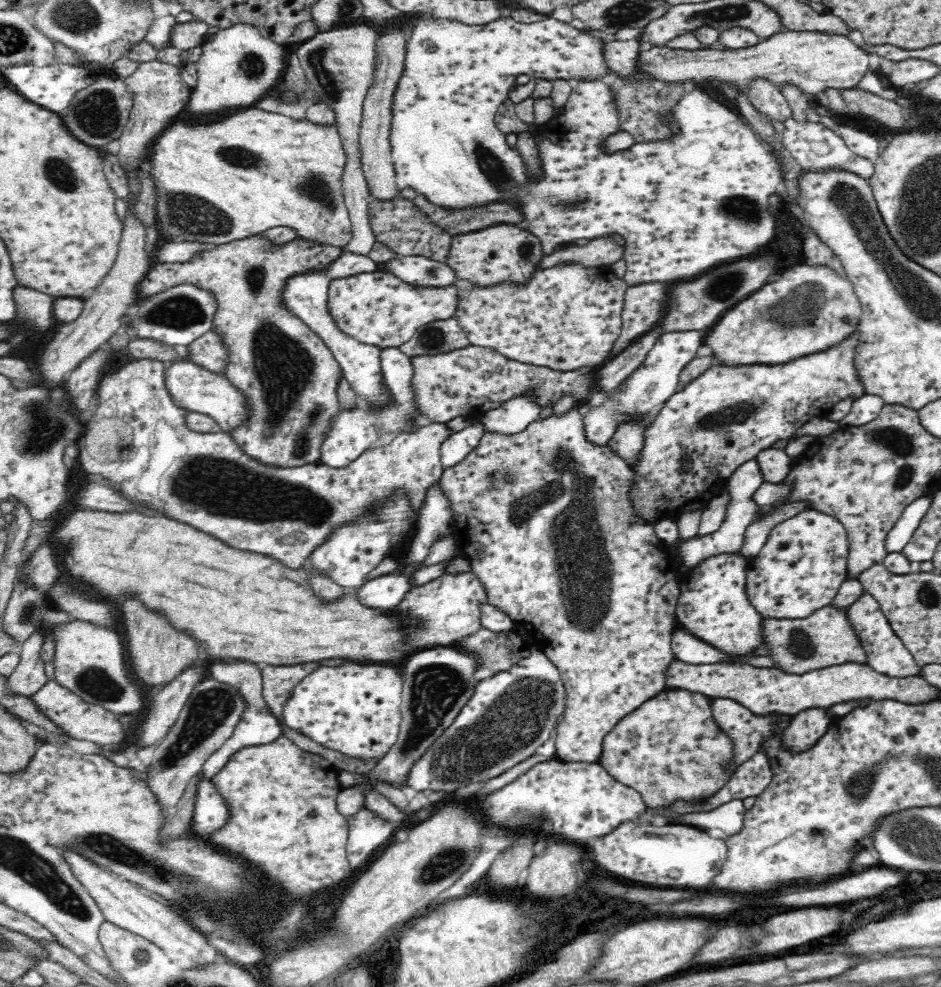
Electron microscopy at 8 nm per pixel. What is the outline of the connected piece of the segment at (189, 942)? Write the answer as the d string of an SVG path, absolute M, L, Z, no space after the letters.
M64 851L63 854L76 878L86 887L98 908L104 913L105 920L153 942L182 968L203 965L218 958L218 954L204 942L201 934L195 932L179 914L173 914L169 906L164 906L164 902L150 898L141 893L134 883L123 880L112 872L104 872L99 866L72 851Z

